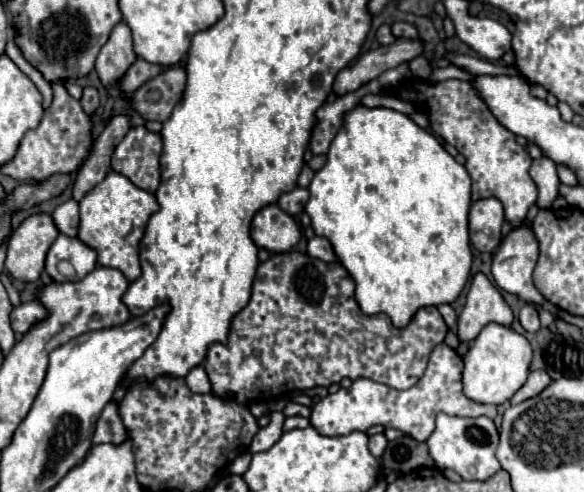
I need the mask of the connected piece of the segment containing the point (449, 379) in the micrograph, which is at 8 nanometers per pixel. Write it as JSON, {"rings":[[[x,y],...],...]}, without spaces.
{"rings":[[[438,344],[428,360],[428,368],[416,386],[408,390],[394,390],[386,384],[358,378],[352,382],[352,392],[340,388],[336,394],[326,396],[318,404],[312,406],[310,424],[324,436],[342,436],[354,430],[366,432],[370,426],[380,424],[384,428],[396,428],[414,440],[426,442],[434,432],[434,418],[438,412],[446,412],[450,416],[496,416],[496,406],[478,404],[464,396],[462,392],[462,356],[458,356],[450,346]]]}

